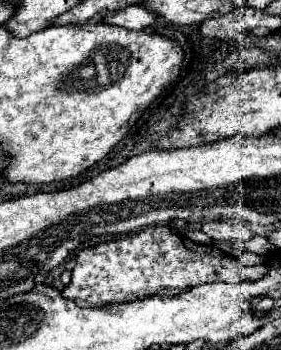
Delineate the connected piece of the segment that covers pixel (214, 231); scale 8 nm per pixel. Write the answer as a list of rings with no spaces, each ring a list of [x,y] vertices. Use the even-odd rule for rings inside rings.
[[[210,221],[202,225],[202,231],[212,237],[212,239],[222,239],[222,241],[250,241],[254,233],[236,221]]]

